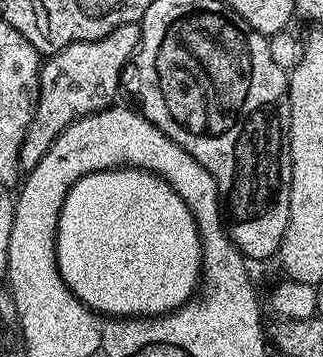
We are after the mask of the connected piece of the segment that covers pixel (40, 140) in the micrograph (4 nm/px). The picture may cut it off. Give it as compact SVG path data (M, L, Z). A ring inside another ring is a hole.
M122 25L96 41L72 43L60 53L50 54L39 70L39 100L35 102L35 114L27 128L27 134L19 152L20 170L37 167L41 155L49 151L53 139L61 135L66 125L72 125L90 113L111 108L120 96L123 68L139 47L139 25Z

